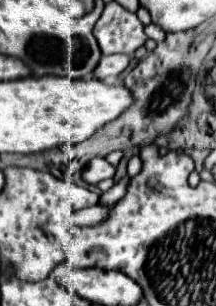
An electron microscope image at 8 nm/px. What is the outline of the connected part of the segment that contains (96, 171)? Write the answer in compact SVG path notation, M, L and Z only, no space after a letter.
M92 159L84 169L82 169L82 179L86 183L100 183L104 179L112 179L116 173L116 169L106 161L106 159Z

